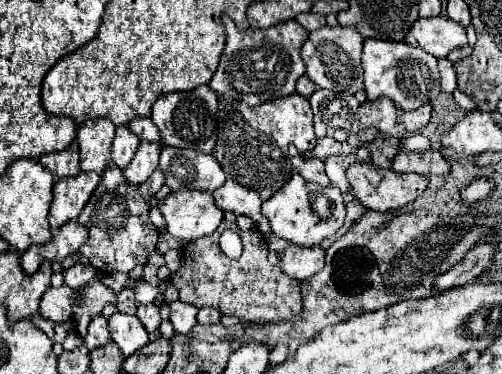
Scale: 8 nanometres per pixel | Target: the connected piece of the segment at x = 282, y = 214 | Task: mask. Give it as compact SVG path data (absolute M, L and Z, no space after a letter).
M294 173L290 183L278 189L270 201L262 203L262 215L270 221L270 229L276 237L286 239L298 247L314 247L342 227L346 211L338 187L330 185L330 189L322 189L322 185L308 183L300 173Z

